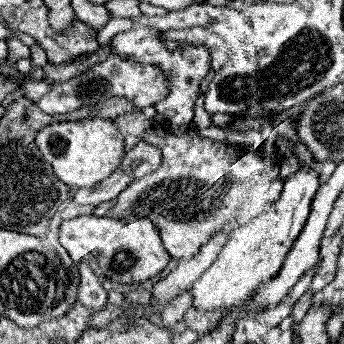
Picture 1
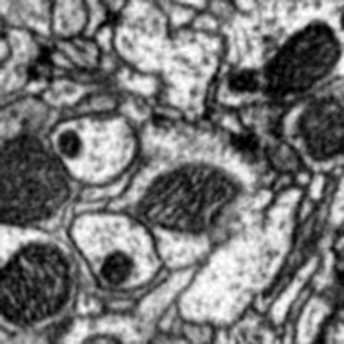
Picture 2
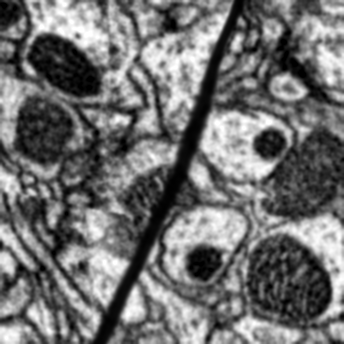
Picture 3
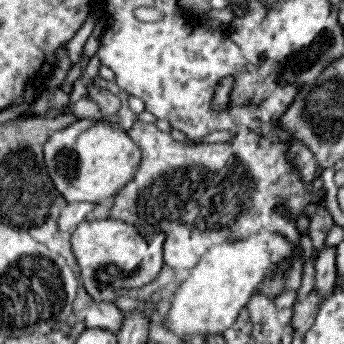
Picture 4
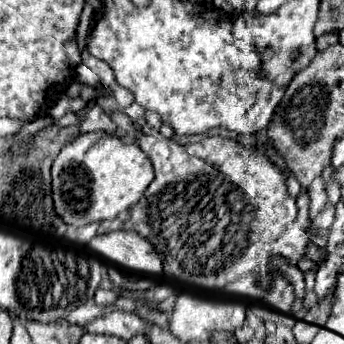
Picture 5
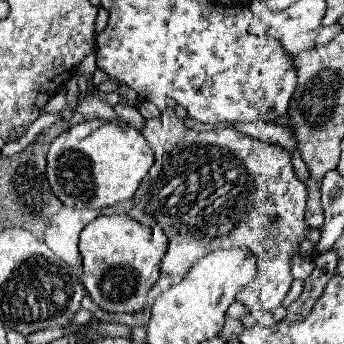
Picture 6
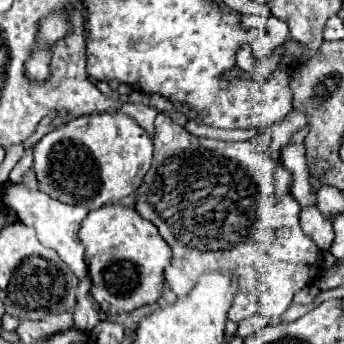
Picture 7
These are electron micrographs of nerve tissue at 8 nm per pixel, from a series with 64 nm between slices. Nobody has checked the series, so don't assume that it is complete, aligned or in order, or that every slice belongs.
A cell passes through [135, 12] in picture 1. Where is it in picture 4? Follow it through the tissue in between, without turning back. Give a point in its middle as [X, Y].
[173, 65]

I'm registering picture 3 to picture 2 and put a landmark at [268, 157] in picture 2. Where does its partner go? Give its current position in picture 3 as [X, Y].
[99, 163]

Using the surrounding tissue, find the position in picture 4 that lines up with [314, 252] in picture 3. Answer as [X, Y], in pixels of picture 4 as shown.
[0, 267]

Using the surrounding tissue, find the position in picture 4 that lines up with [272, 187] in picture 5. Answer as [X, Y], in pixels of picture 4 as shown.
[294, 174]

